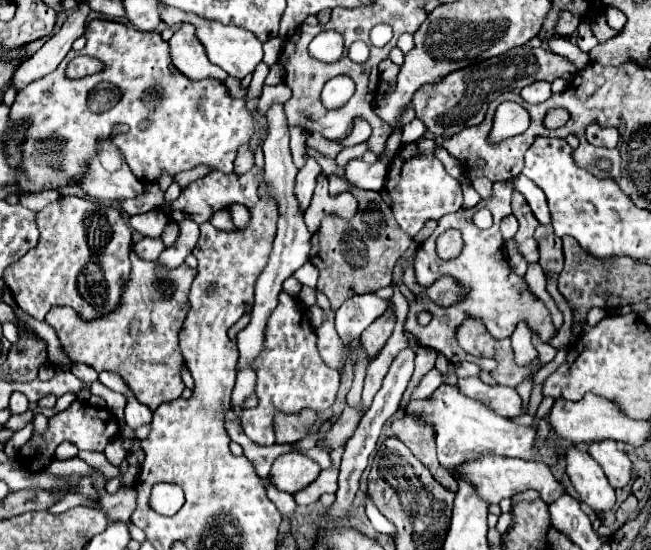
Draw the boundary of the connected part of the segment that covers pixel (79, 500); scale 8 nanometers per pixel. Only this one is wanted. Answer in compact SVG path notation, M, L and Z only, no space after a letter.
M67 494L65 495L62 501L59 501L58 503L50 507L48 511L52 514L60 514L69 510L70 508L74 508L77 506L88 506L98 508L100 504L98 500L92 500L82 495Z

